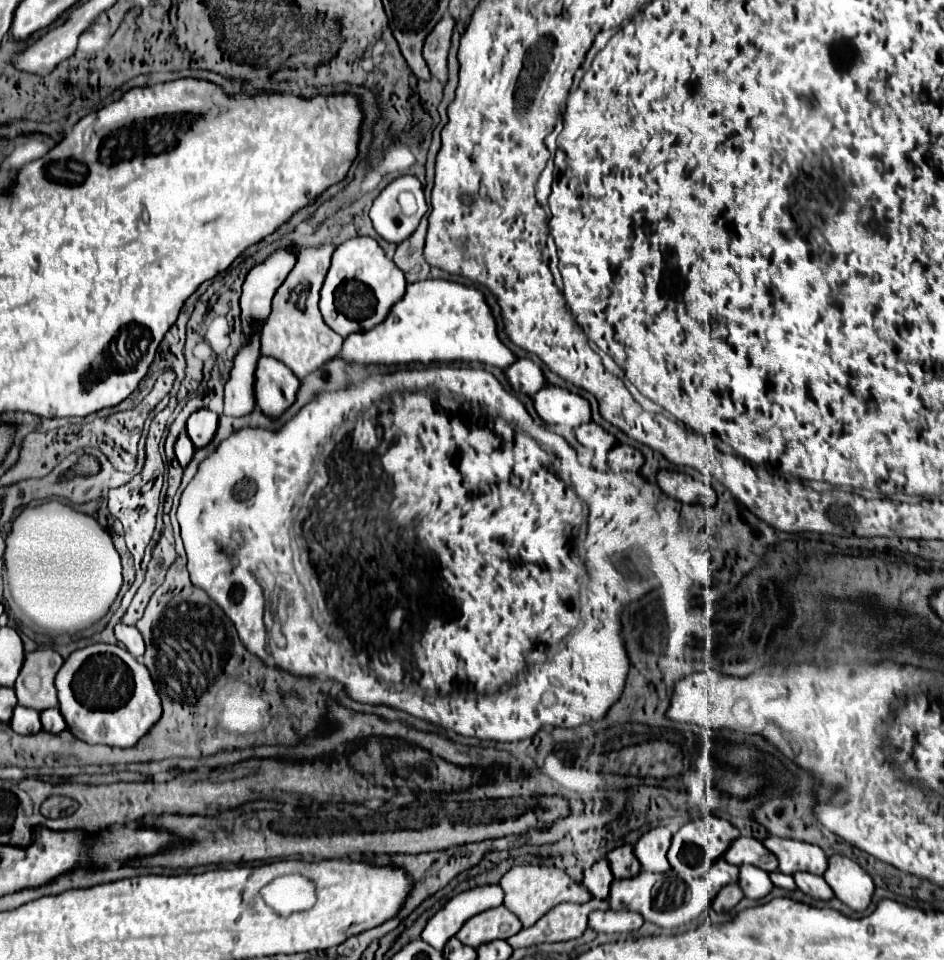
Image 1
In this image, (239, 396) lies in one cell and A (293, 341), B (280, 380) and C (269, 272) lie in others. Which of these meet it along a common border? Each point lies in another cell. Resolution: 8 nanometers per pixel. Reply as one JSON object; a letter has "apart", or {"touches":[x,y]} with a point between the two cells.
{"A":{"touches":[259,340]},"B":{"touches":[254,381]},"C":{"touches":[252,333]}}

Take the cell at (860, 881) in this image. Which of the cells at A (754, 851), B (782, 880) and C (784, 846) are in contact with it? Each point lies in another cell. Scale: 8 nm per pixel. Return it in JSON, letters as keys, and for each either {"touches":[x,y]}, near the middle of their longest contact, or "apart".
{"A":"apart","B":"apart","C":{"touches":[827,866]}}

